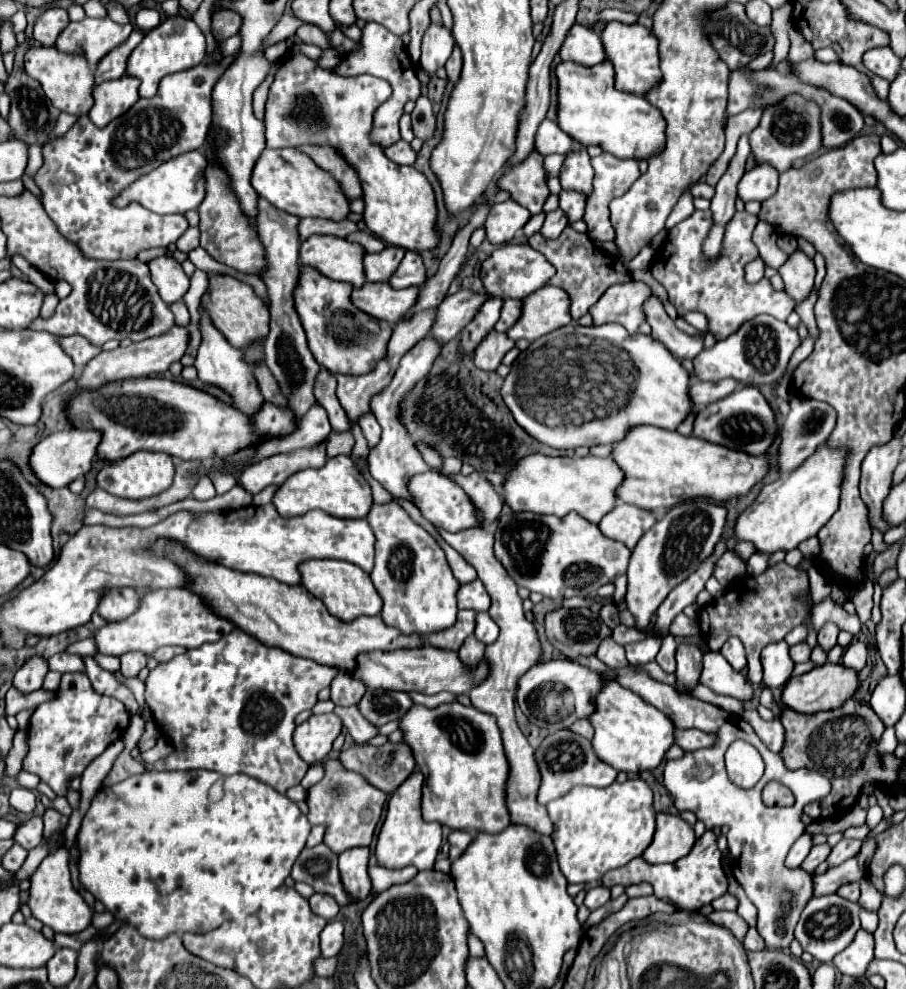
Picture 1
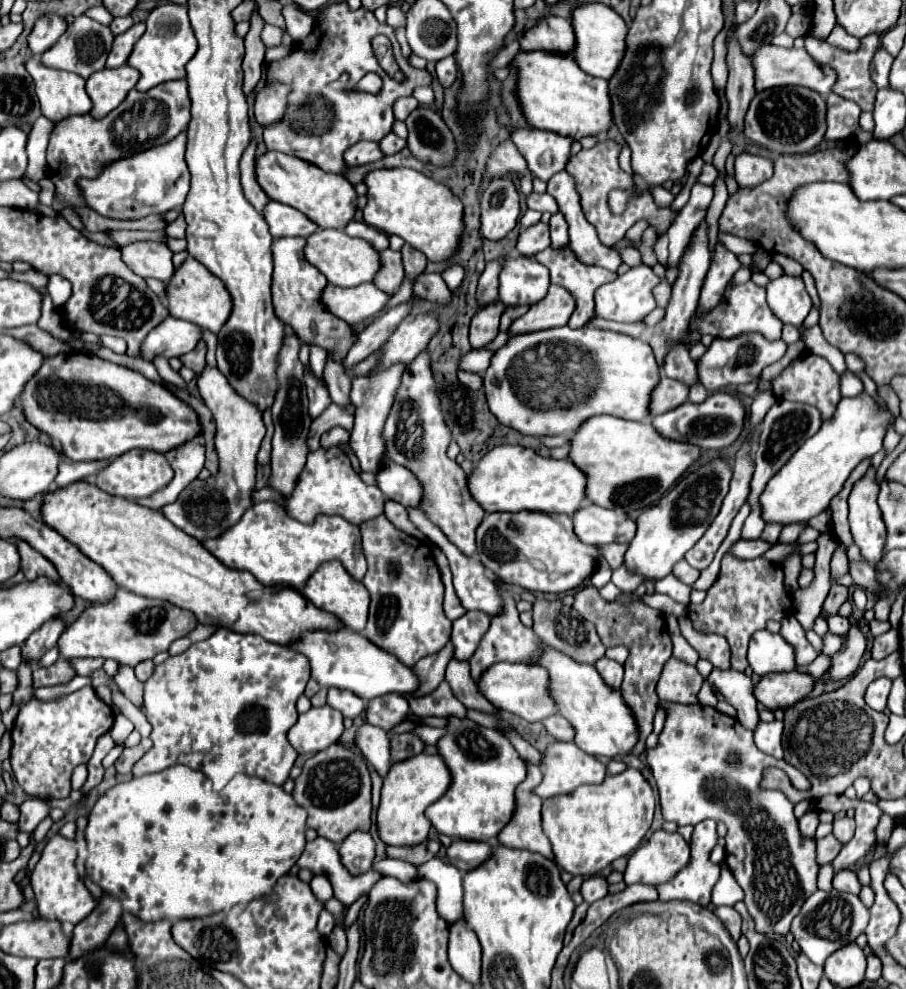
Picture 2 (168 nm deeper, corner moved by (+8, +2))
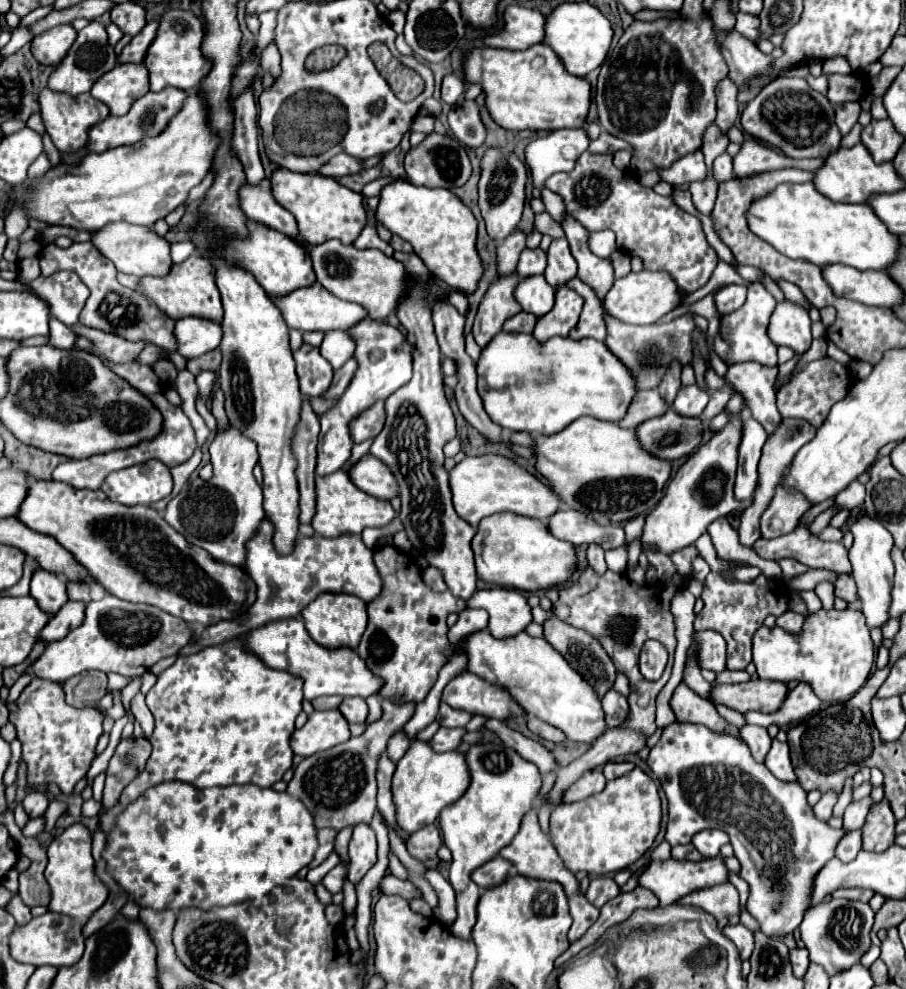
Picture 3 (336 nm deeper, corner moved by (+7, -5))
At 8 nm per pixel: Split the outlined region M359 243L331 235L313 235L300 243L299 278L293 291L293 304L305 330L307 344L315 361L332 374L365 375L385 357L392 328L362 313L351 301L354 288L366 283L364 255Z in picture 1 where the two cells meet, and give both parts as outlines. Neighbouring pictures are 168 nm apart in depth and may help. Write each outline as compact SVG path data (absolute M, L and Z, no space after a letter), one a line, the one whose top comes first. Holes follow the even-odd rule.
M313 235L300 243L299 261L315 267L333 281L349 283L353 288L366 283L364 255L359 243L331 235Z
M301 262L298 267L293 304L315 361L332 374L359 376L369 373L385 357L393 326L359 311L351 301L354 289L351 284L328 279L315 267L303 266Z

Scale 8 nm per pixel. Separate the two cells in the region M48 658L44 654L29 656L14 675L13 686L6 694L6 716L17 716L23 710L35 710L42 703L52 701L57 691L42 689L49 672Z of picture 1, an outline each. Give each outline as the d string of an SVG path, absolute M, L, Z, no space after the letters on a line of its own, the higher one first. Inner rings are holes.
M44 654L29 656L14 675L13 686L24 694L42 688L45 675L49 672L48 658Z
M12 686L6 694L6 716L17 716L23 710L35 710L37 706L54 700L56 696L58 696L57 691L46 691L42 688L24 694Z

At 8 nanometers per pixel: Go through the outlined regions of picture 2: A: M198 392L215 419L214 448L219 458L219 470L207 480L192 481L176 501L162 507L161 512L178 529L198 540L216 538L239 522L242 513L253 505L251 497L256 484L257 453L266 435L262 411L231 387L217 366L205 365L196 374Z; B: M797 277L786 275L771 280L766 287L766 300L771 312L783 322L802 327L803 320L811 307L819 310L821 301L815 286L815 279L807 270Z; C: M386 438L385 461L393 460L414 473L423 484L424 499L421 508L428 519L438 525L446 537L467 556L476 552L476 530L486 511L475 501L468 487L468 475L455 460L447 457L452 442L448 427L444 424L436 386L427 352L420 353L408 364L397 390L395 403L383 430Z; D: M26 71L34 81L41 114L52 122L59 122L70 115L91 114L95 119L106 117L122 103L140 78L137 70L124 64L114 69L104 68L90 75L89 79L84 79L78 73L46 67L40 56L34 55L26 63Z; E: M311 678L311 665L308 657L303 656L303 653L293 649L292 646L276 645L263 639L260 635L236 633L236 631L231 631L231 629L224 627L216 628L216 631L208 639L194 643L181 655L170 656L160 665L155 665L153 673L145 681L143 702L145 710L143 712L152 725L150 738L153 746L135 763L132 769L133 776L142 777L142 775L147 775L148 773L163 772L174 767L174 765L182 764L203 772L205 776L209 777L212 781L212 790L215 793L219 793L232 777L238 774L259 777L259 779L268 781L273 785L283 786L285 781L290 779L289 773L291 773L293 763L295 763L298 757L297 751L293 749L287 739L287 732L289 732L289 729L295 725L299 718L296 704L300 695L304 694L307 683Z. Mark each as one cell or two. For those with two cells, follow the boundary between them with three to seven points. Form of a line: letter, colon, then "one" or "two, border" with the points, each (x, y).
A: one
B: two, border (801, 276), (806, 291), (812, 305)
C: one
D: two, border (86, 79), (85, 91), (91, 101), (90, 113)
E: one

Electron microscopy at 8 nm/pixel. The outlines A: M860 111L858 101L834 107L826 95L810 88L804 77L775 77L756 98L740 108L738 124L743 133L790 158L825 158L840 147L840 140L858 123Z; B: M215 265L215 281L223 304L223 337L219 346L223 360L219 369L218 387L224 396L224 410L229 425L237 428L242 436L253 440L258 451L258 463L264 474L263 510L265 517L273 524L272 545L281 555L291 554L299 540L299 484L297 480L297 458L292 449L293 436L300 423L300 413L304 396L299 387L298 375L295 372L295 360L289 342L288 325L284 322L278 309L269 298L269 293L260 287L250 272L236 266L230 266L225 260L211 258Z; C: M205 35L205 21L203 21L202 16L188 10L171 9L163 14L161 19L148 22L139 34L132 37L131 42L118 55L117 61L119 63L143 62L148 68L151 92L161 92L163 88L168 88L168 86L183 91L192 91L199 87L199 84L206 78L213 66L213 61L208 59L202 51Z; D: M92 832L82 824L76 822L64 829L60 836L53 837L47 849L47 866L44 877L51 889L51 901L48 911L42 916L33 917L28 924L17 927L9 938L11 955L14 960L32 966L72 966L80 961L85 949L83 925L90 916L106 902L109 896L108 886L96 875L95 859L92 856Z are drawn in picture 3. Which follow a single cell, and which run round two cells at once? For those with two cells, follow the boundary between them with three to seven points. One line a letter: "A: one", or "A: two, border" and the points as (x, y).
A: two, border (835, 107), (834, 121), (842, 137)
B: one
C: two, border (160, 19), (155, 38), (147, 48), (143, 61)
D: two, border (48, 910), (70, 915), (83, 922)

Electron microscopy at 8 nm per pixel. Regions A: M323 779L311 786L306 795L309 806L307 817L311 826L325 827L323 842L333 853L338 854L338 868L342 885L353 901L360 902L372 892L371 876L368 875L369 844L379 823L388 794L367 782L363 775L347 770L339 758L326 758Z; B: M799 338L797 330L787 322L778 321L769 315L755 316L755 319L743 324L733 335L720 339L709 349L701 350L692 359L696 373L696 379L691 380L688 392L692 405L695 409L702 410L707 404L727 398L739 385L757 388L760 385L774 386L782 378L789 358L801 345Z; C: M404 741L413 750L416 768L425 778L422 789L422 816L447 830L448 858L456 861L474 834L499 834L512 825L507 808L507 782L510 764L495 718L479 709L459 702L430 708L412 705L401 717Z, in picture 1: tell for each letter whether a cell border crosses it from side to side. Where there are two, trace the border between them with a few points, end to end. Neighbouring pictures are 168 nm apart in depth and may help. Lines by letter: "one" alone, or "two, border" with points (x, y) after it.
A: two, border (368, 846), (346, 848), (338, 854)
B: two, border (696, 379), (718, 381), (722, 378), (730, 377), (739, 384)
C: two, border (447, 831), (450, 829), (460, 829), (471, 830), (474, 833)

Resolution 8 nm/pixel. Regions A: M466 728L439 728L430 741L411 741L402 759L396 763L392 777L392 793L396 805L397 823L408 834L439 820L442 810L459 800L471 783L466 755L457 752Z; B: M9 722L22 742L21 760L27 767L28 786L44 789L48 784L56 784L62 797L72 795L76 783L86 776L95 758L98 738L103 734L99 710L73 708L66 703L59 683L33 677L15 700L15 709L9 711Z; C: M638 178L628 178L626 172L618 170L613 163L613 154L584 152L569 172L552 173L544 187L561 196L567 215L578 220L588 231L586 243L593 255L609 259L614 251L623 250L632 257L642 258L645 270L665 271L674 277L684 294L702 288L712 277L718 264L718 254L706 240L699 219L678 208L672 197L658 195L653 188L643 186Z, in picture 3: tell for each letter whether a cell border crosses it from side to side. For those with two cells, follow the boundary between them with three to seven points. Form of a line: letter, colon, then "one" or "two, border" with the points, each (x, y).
A: two, border (429, 742), (437, 752), (455, 750)
B: one
C: two, border (588, 231), (609, 229), (614, 235), (617, 249)

